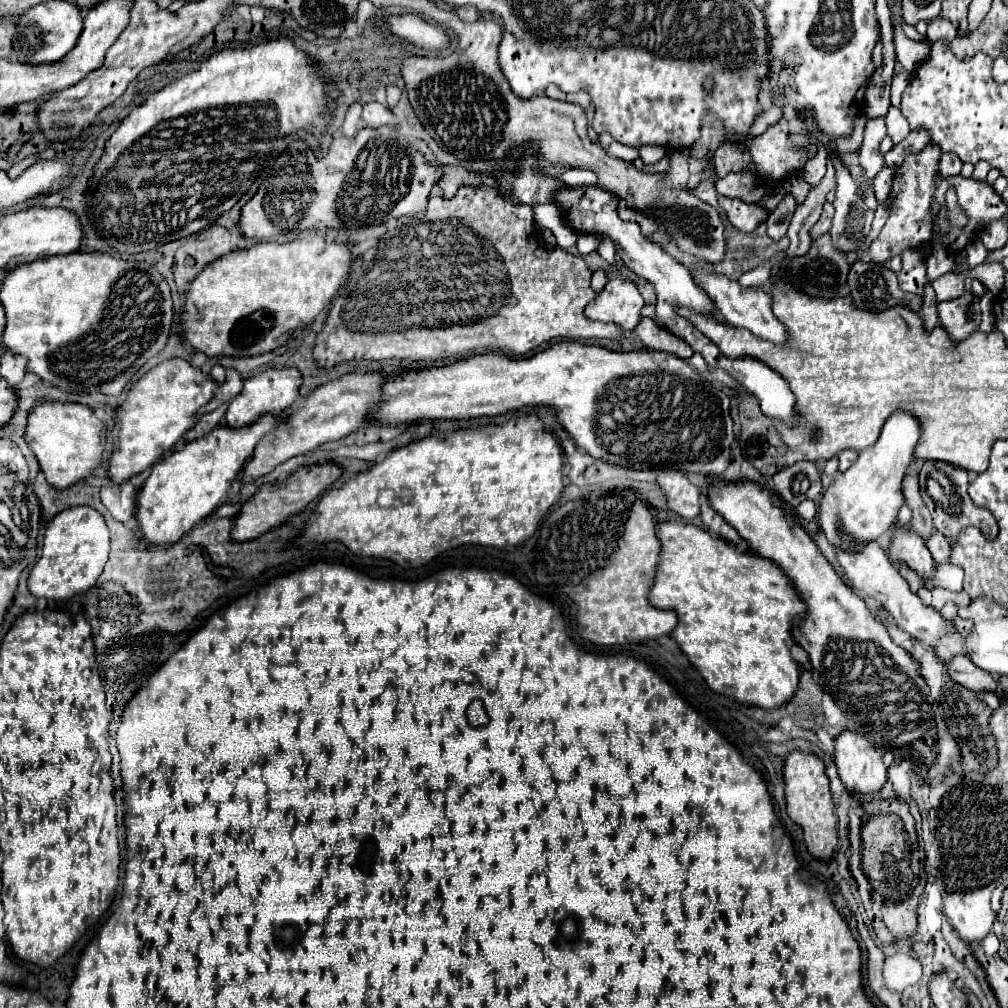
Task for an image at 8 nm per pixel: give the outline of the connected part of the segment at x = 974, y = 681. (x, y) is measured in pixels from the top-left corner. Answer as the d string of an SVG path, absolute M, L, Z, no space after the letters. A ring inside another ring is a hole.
M954 656L946 662L948 676L972 692L996 692L996 680L972 664L968 656Z

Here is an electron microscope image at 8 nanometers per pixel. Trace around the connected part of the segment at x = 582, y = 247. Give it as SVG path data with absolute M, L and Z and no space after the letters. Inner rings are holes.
M580 234L576 240L576 248L582 256L594 252L598 248L598 244L600 244L600 240L596 240L596 236L588 236L588 234Z

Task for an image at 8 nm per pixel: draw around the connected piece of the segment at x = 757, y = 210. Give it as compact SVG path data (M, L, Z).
M718 196L718 204L726 212L730 224L740 232L754 232L758 228L758 224L766 222L766 218L768 218L768 212L762 206L746 204L738 198Z

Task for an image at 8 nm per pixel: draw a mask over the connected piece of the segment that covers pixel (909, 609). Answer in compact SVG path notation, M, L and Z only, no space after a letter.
M870 542L866 544L864 548L860 548L858 552L848 552L844 548L836 550L836 556L838 556L838 562L840 566L844 568L846 576L852 580L854 584L854 590L862 590L866 596L870 598L876 598L882 602L882 606L894 616L896 624L906 630L912 638L920 640L922 644L930 644L934 646L946 632L952 630L952 624L946 624L946 620L940 616L940 612L936 612L934 608L930 606L924 606L922 600L910 592L906 580L900 576L900 572L890 564L886 552L876 544L876 542Z

